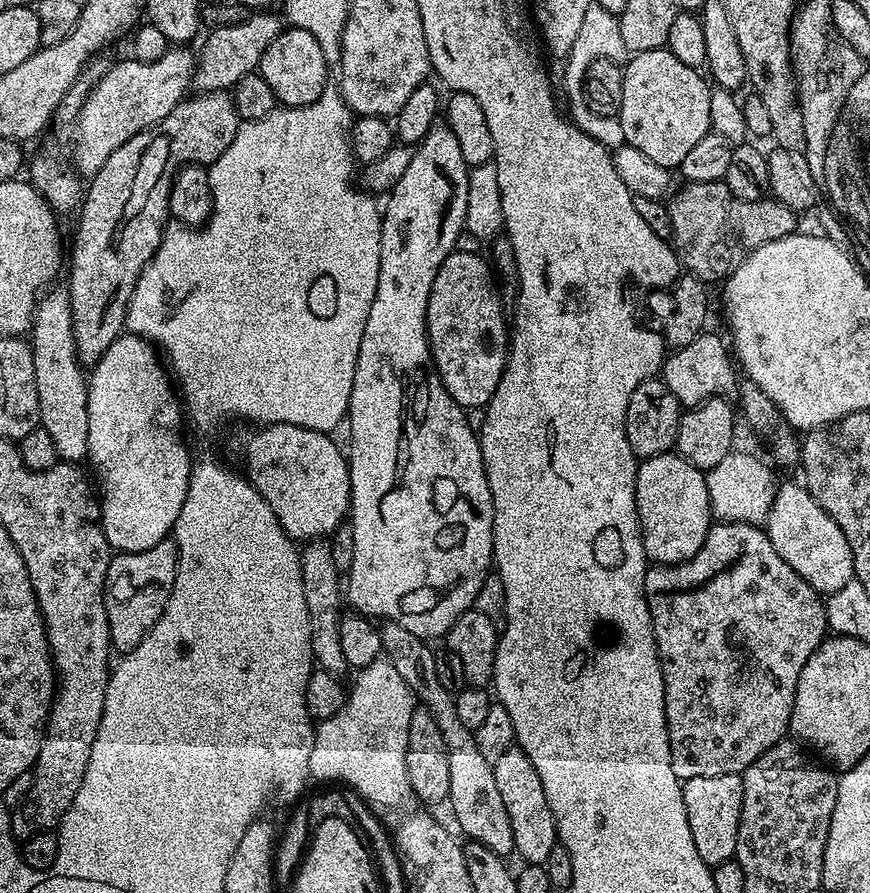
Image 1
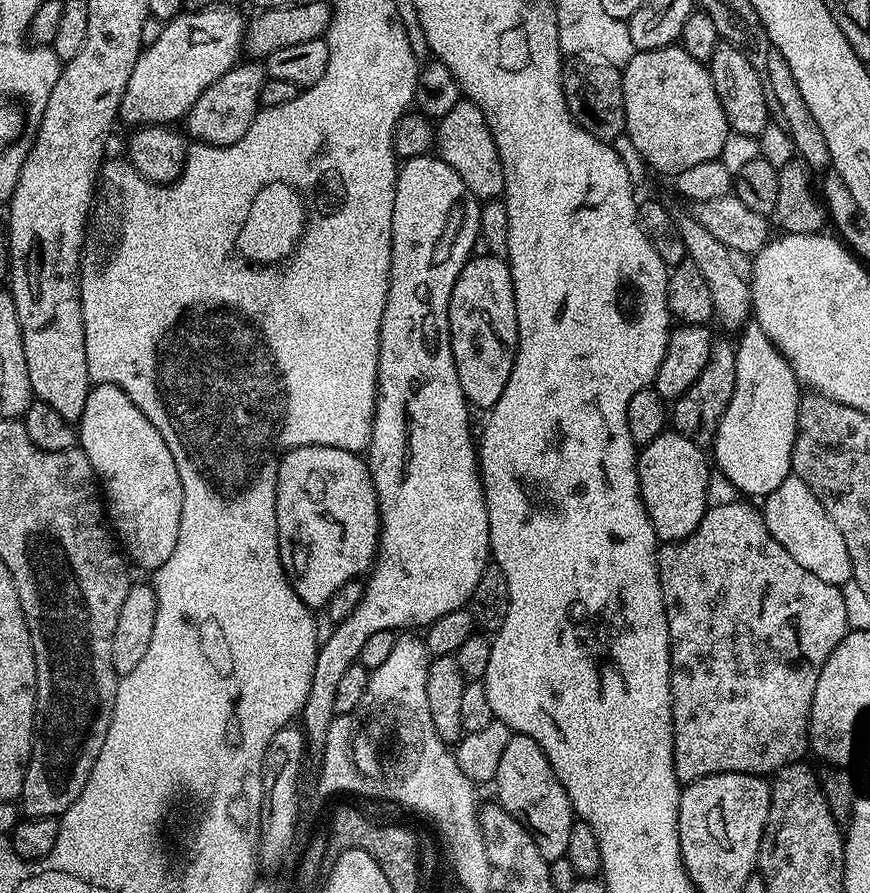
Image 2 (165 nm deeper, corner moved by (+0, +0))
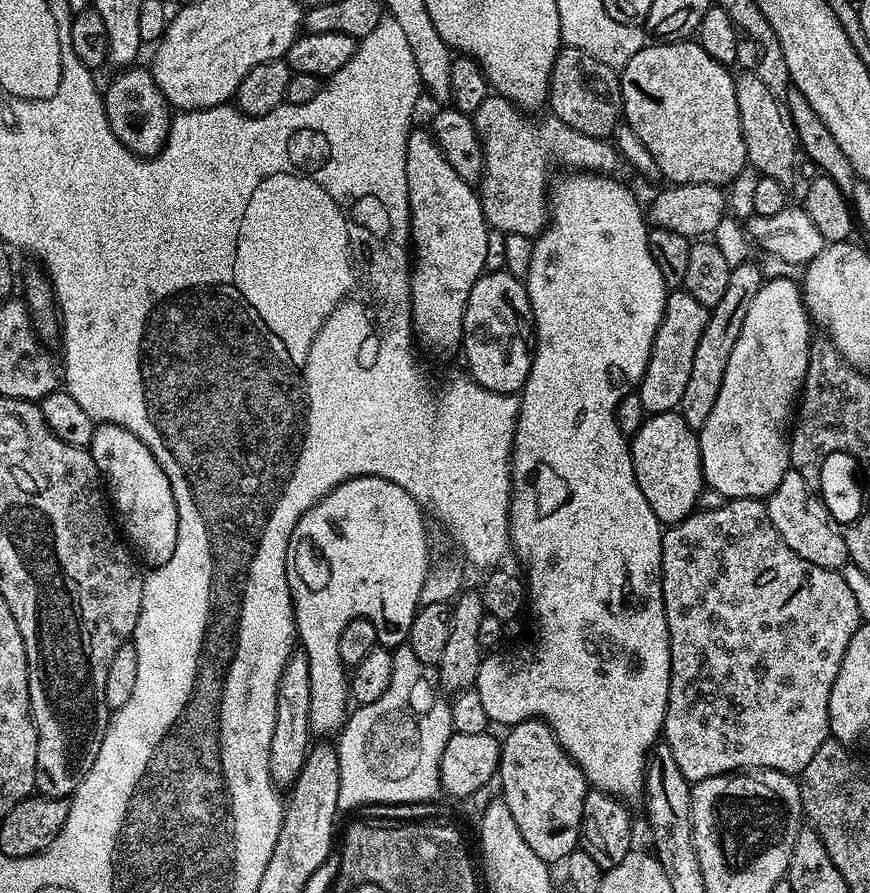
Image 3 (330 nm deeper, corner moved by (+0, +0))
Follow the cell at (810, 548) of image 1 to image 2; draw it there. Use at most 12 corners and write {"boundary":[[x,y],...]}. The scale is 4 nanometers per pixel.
{"boundary":[[802,478],[763,497],[778,546],[822,582],[852,579],[842,530]]}

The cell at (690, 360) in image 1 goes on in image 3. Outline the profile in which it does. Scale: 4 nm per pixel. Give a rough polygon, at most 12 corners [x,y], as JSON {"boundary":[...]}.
{"boundary":[[669,291],[638,385],[645,413],[679,409],[709,311]]}

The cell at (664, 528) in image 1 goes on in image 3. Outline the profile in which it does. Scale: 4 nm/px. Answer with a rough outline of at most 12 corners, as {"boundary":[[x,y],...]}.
{"boundary":[[679,411],[630,438],[650,510],[671,526],[704,491],[700,437]]}

